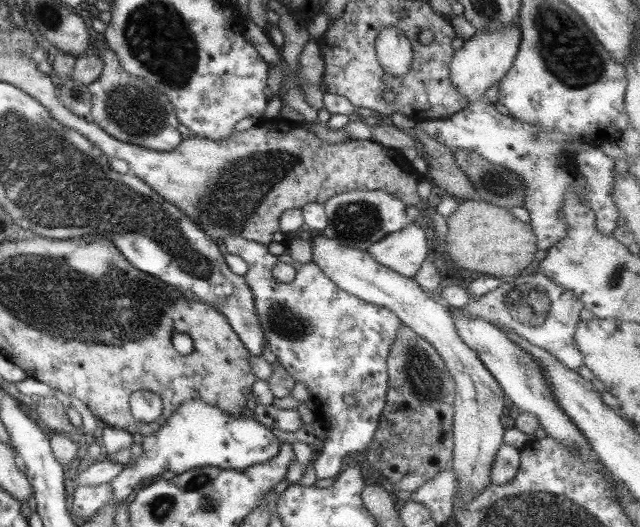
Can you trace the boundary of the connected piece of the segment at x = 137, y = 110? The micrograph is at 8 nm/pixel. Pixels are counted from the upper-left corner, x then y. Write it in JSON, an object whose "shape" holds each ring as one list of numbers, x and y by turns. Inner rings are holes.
{"shape":[[96,38,91,50,102,59,102,72,98,80,88,85,91,94,89,119,122,142,155,151,172,151,178,147,184,139,178,130,180,122,176,116,176,108,168,100,168,96,152,88,146,80,126,72,105,38]]}

